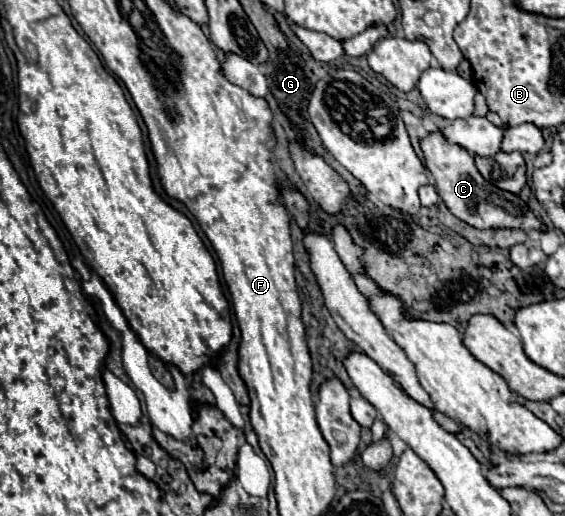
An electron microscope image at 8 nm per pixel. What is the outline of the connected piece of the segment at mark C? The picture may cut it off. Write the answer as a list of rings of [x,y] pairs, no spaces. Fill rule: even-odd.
[[[439,132],[429,134],[421,142],[423,154],[425,154],[425,166],[435,178],[435,186],[447,208],[461,218],[463,222],[475,226],[475,228],[519,228],[519,230],[541,230],[541,218],[515,194],[499,190],[491,182],[487,182],[475,162],[473,156],[467,154],[463,148],[445,142],[445,138]]]

